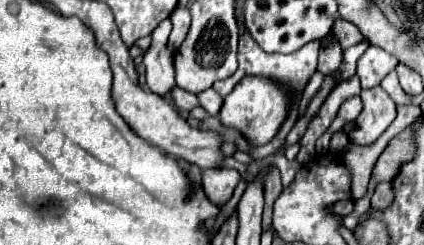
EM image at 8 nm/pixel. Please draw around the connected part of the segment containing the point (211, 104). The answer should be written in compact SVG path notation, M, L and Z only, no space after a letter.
M207 89L207 91L201 91L201 95L197 95L199 99L199 105L209 113L209 115L217 115L219 109L221 109L221 95L217 95L213 89Z

